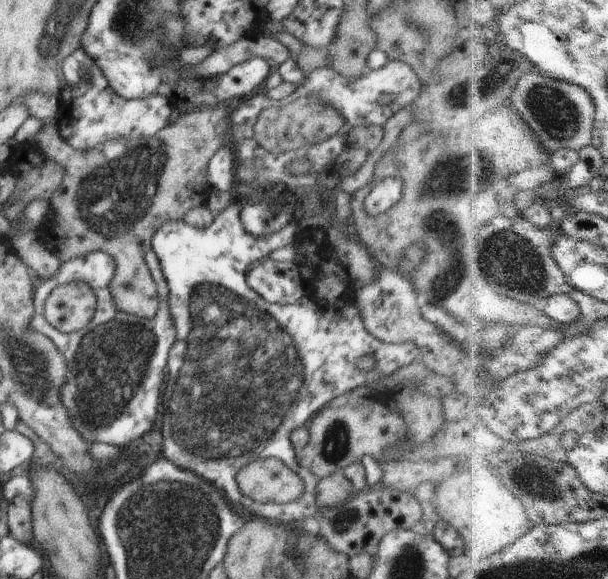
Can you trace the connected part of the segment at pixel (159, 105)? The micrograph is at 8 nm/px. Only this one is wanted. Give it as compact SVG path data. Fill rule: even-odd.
M79 47L61 64L66 86L59 93L59 109L56 125L63 141L76 150L90 150L117 138L140 138L154 136L169 124L174 115L167 105L167 98L151 93L150 97L122 98L113 91L100 67ZM87 71L89 79L83 77Z

